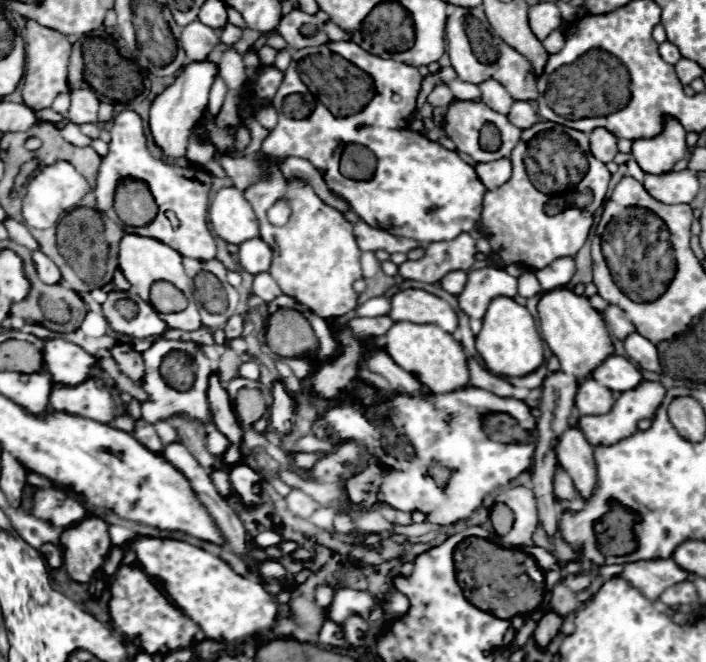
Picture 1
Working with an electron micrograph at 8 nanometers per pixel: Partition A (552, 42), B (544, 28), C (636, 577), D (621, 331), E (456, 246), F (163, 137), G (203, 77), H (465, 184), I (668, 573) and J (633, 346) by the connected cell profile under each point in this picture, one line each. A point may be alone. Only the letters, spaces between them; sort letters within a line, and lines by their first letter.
A
B
C I
D
E
F G
H
J

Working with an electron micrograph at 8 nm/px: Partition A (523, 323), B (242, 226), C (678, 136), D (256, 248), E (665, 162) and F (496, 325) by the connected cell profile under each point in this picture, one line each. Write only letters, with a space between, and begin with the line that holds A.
A F
B
C E
D

